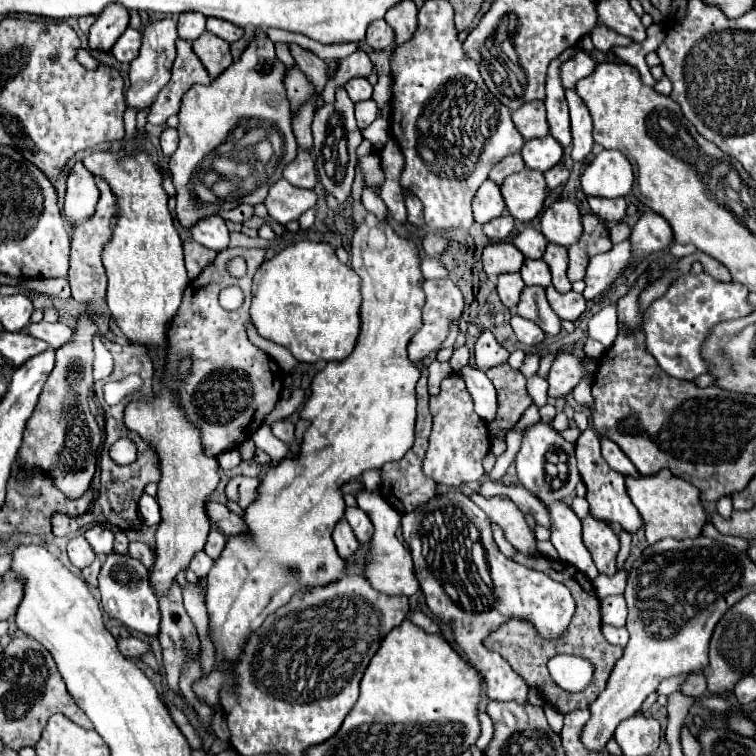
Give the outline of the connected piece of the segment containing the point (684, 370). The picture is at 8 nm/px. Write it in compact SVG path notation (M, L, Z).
M688 273L676 279L668 287L668 291L646 309L642 317L642 329L646 333L646 351L656 357L658 365L670 377L696 379L708 373L708 361L702 359L702 343L706 341L714 325L746 317L754 311L754 307L748 303L748 293L750 291L738 281L722 283L706 273Z

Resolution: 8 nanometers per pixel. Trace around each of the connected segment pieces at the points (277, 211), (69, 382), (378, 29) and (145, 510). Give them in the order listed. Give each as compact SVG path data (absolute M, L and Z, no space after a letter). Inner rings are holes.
M278 179L274 185L270 185L264 205L274 221L286 225L316 205L316 193L310 189L294 187L286 179Z
M90 309L80 311L74 325L74 339L56 349L56 367L44 383L40 401L26 425L24 443L18 453L18 461L28 467L36 465L44 469L44 473L48 473L58 489L62 489L62 493L66 493L70 499L78 499L78 495L90 487L96 471L94 455L102 441L102 431L88 407L88 387L94 383L92 341L98 335L96 319L98 315L94 315Z
M378 19L374 21L370 27L368 27L368 33L366 33L366 43L372 47L372 49L388 49L390 45L394 45L394 31L392 27L384 21L384 19Z
M142 493L140 501L138 501L138 513L144 525L158 525L160 523L160 509L158 509L158 501L146 493Z

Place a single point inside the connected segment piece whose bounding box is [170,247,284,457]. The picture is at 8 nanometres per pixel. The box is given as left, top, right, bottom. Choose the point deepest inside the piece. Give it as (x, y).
(235, 385)

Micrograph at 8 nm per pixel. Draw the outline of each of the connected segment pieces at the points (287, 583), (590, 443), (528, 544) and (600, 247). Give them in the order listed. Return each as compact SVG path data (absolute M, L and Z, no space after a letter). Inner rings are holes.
M367 212L364 223L356 227L352 237L350 265L362 279L364 297L358 345L350 357L338 363L328 363L314 377L310 399L302 409L302 419L312 421L312 425L304 433L300 455L284 459L266 471L258 501L254 501L254 505L250 505L250 509L244 513L246 525L250 525L250 537L230 537L226 549L206 577L206 609L210 617L210 637L216 645L216 667L208 677L200 677L200 681L194 683L194 693L210 707L218 705L220 687L224 683L234 683L232 673L224 673L220 663L224 657L234 661L234 657L242 653L242 641L252 633L252 629L262 625L268 613L274 613L274 609L290 601L296 591L322 587L342 577L344 561L336 553L332 541L332 529L344 517L346 509L340 487L360 477L366 469L380 469L388 461L398 461L414 443L414 387L420 379L420 369L408 359L406 347L412 335L422 327L422 307L426 303L426 293L422 289L424 275L420 271L420 249L414 241L396 235L387 220L379 221L374 214ZM378 224L384 224L386 229L378 229ZM290 567L298 569L298 579L286 573Z
M586 429L578 441L576 441L576 459L578 459L578 469L582 475L582 481L588 489L586 493L586 501L590 505L590 515L608 523L616 523L620 525L624 531L628 533L636 533L642 527L642 517L636 511L634 503L630 501L626 487L624 487L624 475L616 473L614 469L608 467L608 463L604 461L604 457L600 455L600 437L594 429Z
M478 493L472 495L472 499L486 511L486 515L496 521L502 529L506 539L522 553L536 553L536 539L532 529L528 527L524 513L508 499L508 497L490 497L484 499Z
M592 213L582 215L582 225L584 225L582 237L578 239L578 243L568 247L568 255L570 255L568 279L571 283L578 281L578 279L584 279L588 259L610 249L608 231L596 215L592 215Z

